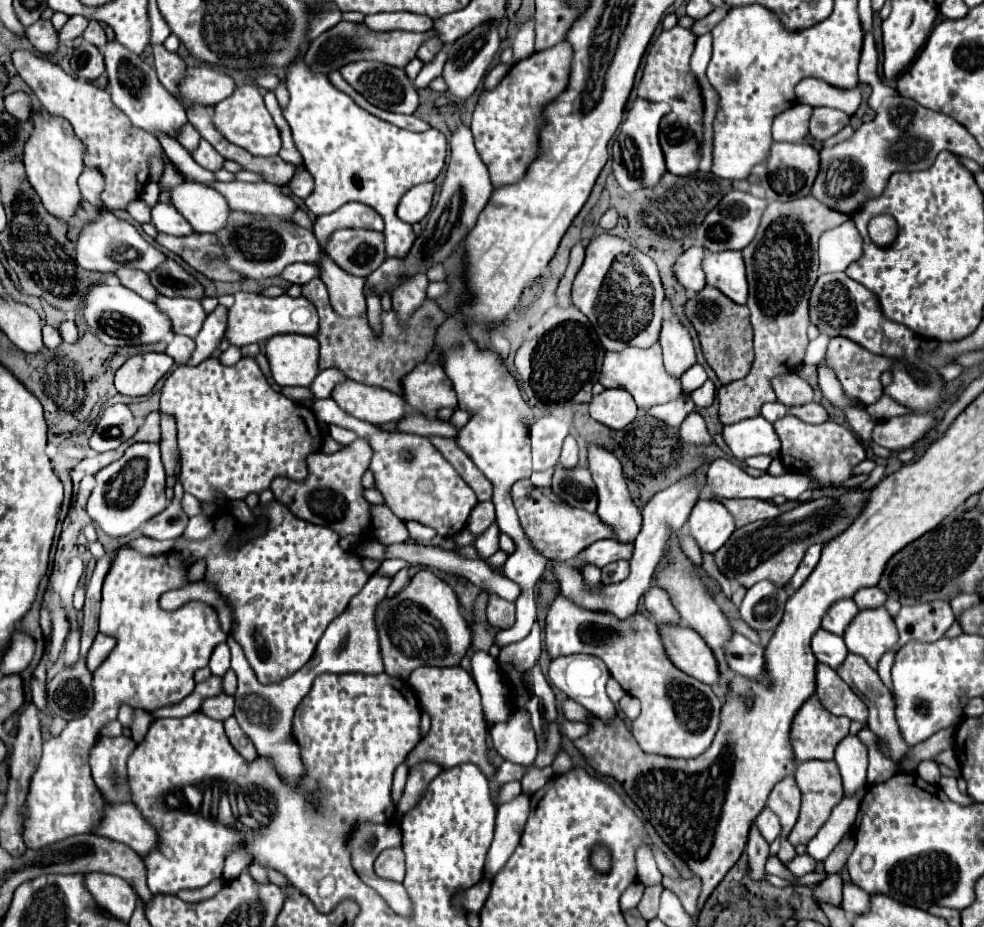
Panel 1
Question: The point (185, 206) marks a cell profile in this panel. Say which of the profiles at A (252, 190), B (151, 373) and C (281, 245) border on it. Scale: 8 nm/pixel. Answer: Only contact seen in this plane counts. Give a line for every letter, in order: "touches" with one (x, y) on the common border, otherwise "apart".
A: touches (222, 196)
B: apart
C: touches (225, 224)

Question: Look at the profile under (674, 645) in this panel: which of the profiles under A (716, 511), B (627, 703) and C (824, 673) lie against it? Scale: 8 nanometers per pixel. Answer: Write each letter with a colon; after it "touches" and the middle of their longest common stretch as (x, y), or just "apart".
A: apart
B: apart
C: apart

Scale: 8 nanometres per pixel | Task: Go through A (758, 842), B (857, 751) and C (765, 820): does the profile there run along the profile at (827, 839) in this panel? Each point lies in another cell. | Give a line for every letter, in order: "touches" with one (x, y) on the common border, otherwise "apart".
A: apart
B: touches (854, 795)
C: apart

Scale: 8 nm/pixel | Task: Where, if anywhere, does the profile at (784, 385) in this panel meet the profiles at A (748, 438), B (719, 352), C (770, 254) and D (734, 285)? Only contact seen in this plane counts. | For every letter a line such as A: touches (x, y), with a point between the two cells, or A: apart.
A: apart
B: apart
C: touches (777, 376)
D: apart

